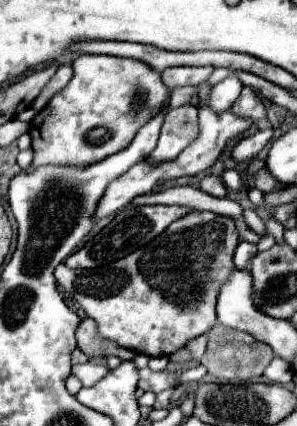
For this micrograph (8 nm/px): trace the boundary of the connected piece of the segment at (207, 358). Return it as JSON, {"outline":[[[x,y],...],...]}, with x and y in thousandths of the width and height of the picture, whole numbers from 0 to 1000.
{"outline":[[[744,761],[710,770],[697,779],[697,793],[704,793],[697,798],[697,822],[677,836],[677,854],[697,864],[697,873],[710,883],[724,883],[751,901],[785,901],[785,897],[805,901],[818,892],[865,887],[865,883],[886,878],[899,854],[926,840],[906,808],[872,803],[872,798],[845,793],[838,784],[825,784],[825,779],[791,779],[791,775],[764,770],[764,765],[744,765]]]}

